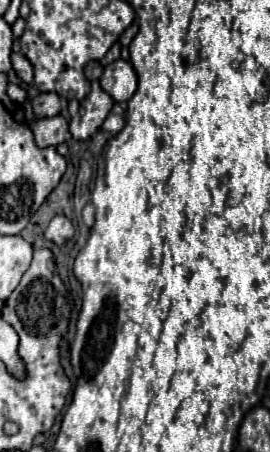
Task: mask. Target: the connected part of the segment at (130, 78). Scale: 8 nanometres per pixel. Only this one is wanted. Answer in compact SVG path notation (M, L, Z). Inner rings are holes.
M118 59L104 67L100 85L116 103L124 103L136 91L136 73L128 61Z

